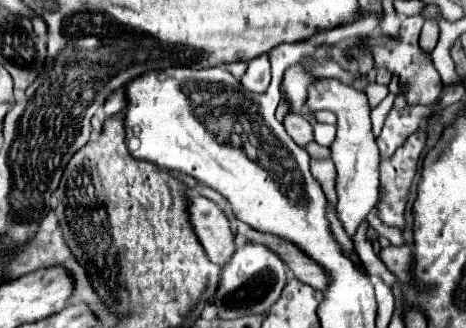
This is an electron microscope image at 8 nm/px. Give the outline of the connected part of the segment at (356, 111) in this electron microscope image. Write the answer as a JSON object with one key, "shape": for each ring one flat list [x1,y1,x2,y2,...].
{"shape":[[322,78,318,84,310,88,310,100,306,102,312,112,316,110,330,110,336,114,338,132,336,140,332,142,332,162,336,166,336,194,338,194,338,218,346,230,346,234,352,238,358,230,358,226,366,220,374,204,378,202,378,146,372,132,370,122,370,106,366,94,352,86,342,86,338,80]]}

